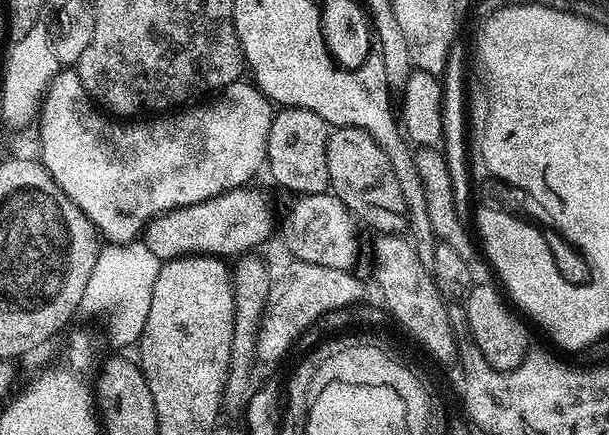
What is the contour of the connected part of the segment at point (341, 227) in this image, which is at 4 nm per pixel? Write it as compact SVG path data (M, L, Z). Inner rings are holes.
M306 194L295 199L288 214L288 250L293 259L322 264L326 268L351 271L360 254L360 238L356 235L357 219L335 194Z

